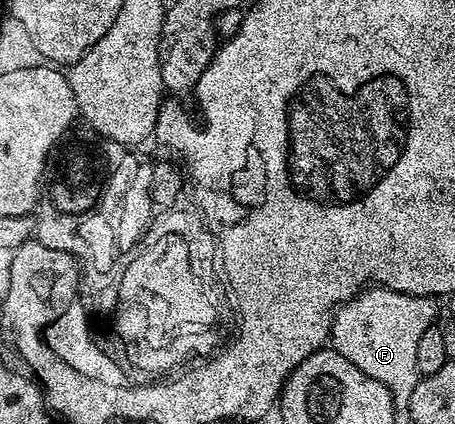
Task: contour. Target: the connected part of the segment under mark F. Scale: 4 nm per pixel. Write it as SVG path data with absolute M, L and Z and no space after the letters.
M380 286L366 287L334 311L331 321L331 347L334 352L343 354L343 358L347 358L351 366L359 366L359 370L363 370L367 378L383 382L383 386L387 386L387 390L391 390L398 401L408 401L419 379L415 366L419 337L423 335L423 330L434 327L437 304L438 301L432 296L412 296Z

